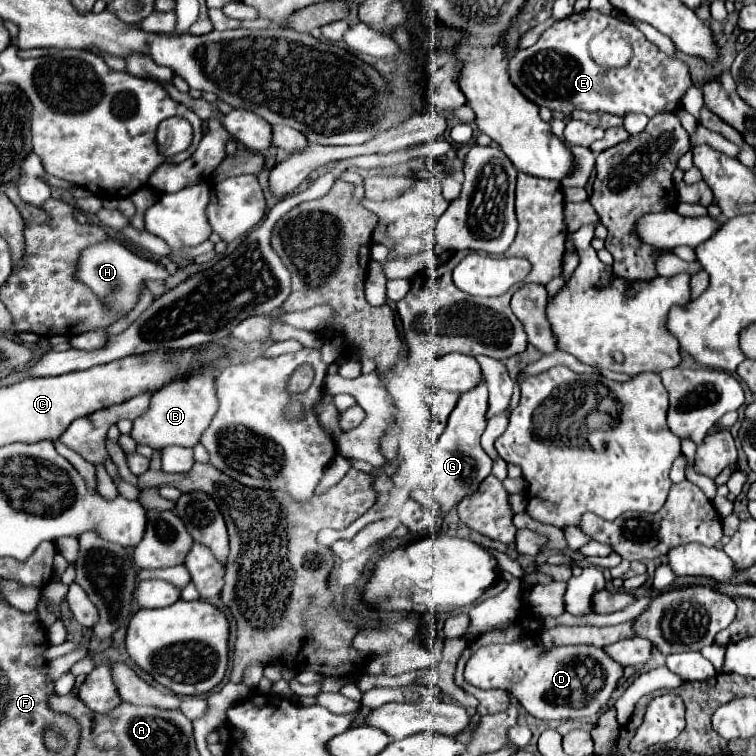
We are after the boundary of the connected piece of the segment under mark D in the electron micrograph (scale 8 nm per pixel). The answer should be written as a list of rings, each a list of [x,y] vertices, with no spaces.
[[[524,641],[520,645],[484,645],[472,653],[466,663],[464,679],[480,689],[506,689],[512,691],[520,705],[536,719],[560,721],[560,719],[580,719],[598,713],[610,699],[616,689],[618,679],[622,677],[622,665],[612,661],[604,649],[598,647],[562,647],[562,649],[544,649],[544,645],[534,641]]]

